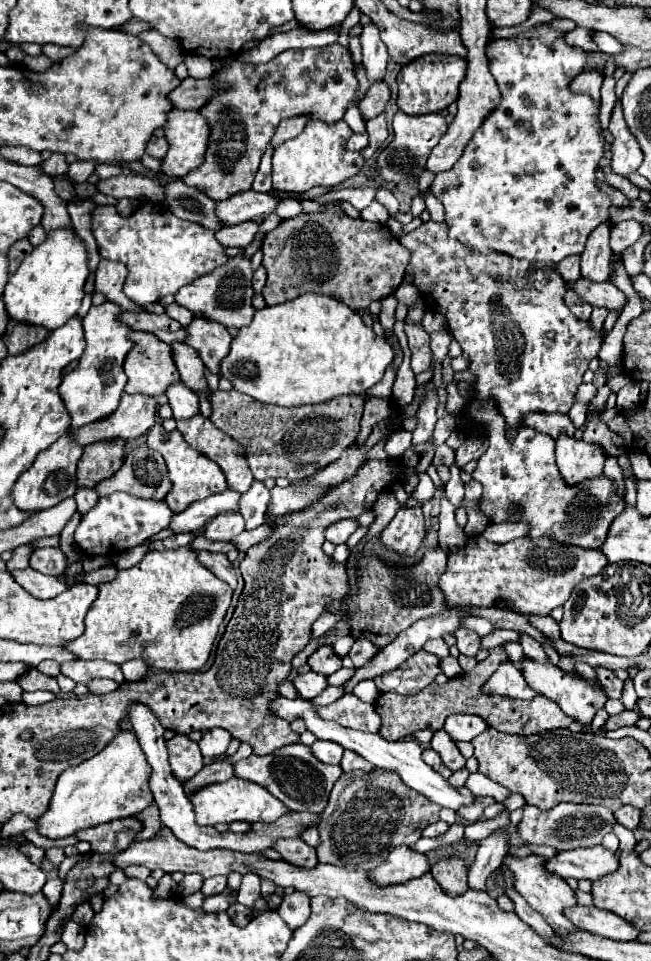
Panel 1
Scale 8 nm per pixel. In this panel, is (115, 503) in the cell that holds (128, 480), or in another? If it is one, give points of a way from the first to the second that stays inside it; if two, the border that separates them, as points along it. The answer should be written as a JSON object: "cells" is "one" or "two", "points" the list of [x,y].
{"cells":"two","points":[[100,497],[109,496],[109,494],[119,491],[138,496],[139,498],[164,500]]}

